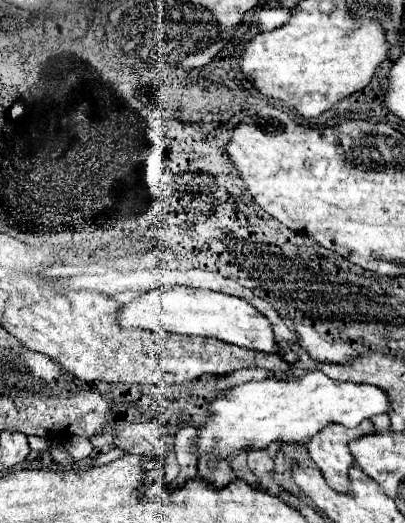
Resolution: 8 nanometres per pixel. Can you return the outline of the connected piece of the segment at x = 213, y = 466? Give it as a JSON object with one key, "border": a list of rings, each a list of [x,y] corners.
{"border":[[[200,457],[198,459],[198,477],[204,477],[204,481],[208,481],[208,485],[216,485],[218,489],[222,489],[224,485],[228,485],[228,481],[234,479],[234,471],[230,469],[228,459],[212,461],[210,457]]]}

